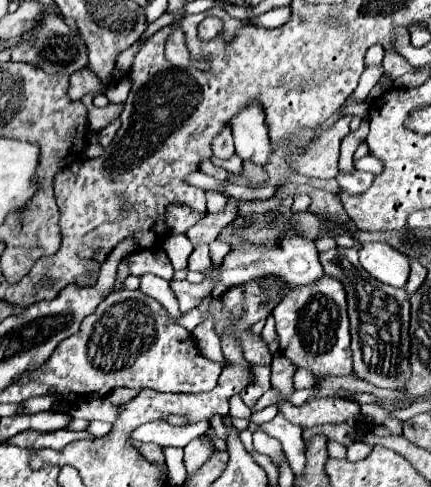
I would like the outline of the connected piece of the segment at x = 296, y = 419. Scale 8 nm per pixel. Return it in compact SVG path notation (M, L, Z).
M321 398L311 400L303 406L293 406L291 402L277 402L277 410L295 426L299 428L313 428L323 424L343 424L355 414L361 412L359 404L353 400L343 398Z

